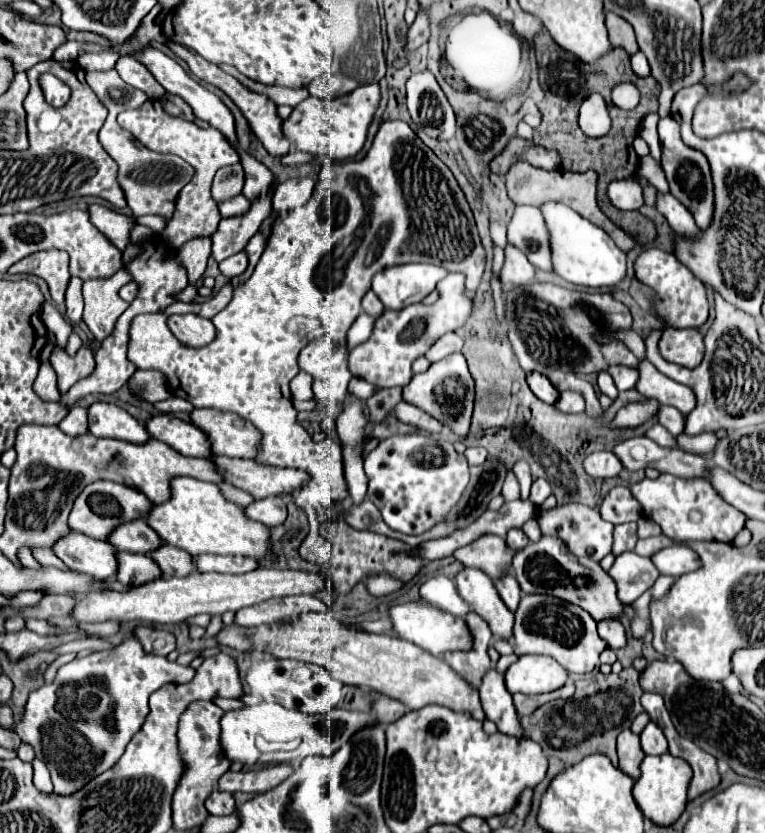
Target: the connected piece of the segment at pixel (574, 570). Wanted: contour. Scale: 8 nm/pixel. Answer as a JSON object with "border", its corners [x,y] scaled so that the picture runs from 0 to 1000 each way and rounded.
{"border":[[[710,642],[705,652],[692,652],[692,657],[676,661],[671,669],[671,685],[684,712],[715,712],[731,717],[736,721],[757,726],[778,745],[814,741],[817,726],[807,717],[807,700],[801,693],[788,685],[780,673],[754,671],[728,645]]]}

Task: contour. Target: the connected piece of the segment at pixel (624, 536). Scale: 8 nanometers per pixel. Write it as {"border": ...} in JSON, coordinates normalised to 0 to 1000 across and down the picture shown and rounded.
{"border":[[[814,628],[804,630],[804,649],[801,649],[801,666],[812,666],[817,661],[830,661],[835,645],[833,645],[833,628]]]}

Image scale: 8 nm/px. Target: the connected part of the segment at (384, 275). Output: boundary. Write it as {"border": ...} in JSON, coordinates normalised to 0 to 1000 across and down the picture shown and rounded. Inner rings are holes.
{"border":[[[563,316],[516,318],[495,325],[488,333],[485,347],[501,361],[503,371],[527,371],[558,357],[582,330],[579,321]]]}

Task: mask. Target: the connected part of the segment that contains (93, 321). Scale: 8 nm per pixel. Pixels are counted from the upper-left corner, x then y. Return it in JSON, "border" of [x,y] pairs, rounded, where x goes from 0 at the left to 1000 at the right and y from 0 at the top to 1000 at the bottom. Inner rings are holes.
{"border":[[[156,323],[145,335],[122,335],[108,340],[108,385],[127,409],[135,409],[148,397],[153,381],[163,373],[166,361],[161,361],[153,349],[169,337],[171,330],[163,323]]]}

